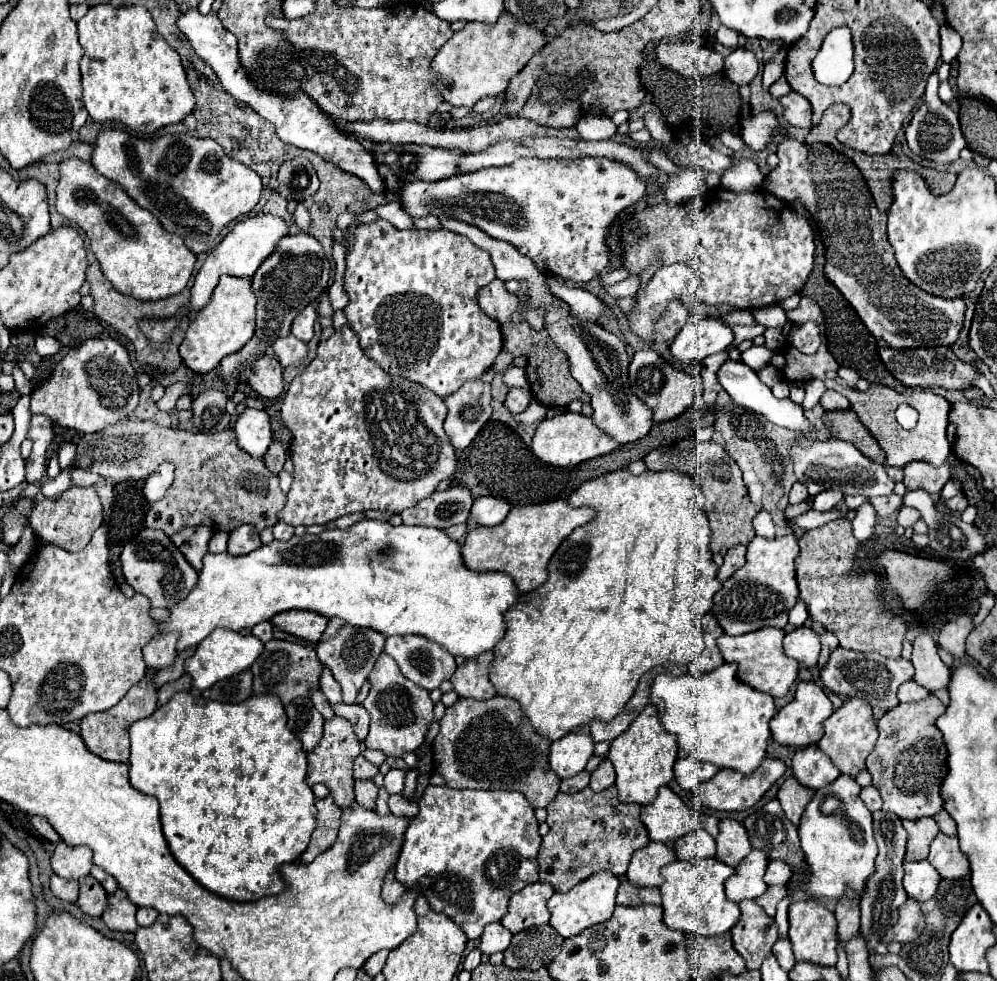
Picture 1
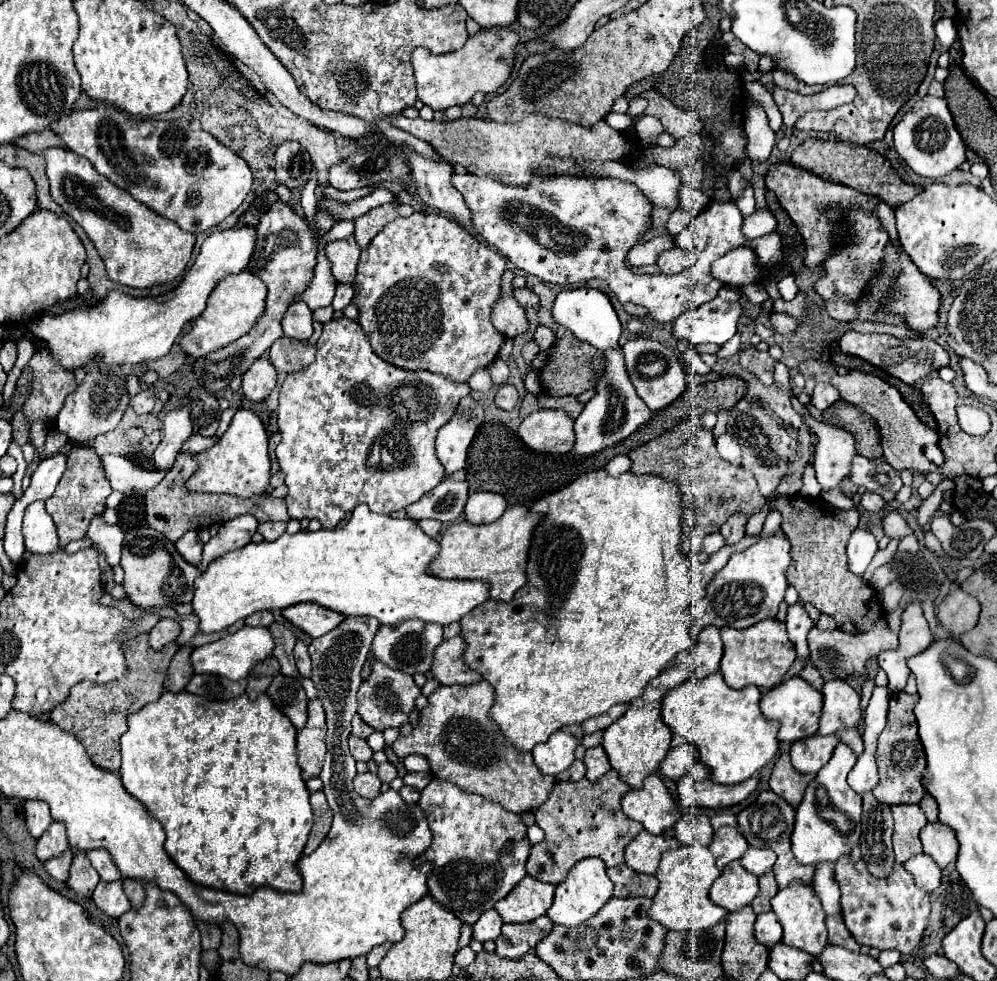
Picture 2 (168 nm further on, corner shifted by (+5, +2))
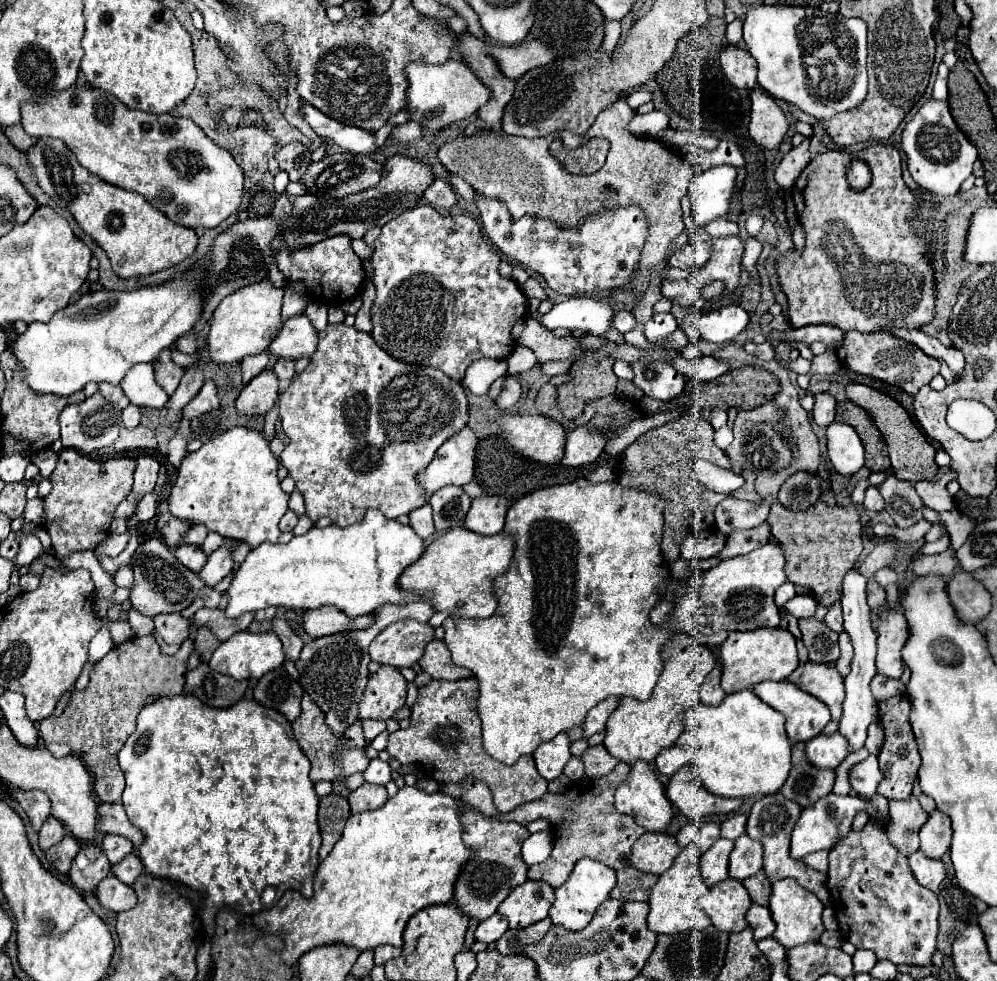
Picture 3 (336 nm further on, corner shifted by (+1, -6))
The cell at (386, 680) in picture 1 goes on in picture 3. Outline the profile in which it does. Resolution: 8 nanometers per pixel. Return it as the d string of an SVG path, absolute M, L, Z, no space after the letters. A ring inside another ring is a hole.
M381 666L371 674L365 694L359 702L361 720L389 720L405 706L407 680L393 666Z

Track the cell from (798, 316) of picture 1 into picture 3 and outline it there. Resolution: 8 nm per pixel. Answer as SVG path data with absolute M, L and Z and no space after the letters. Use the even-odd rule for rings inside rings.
M847 384L845 394L851 402L865 408L865 412L869 412L869 416L877 424L877 428L883 434L883 438L887 442L887 448L889 448L893 474L899 480L909 480L909 482L935 480L937 470L939 470L937 464L935 464L935 448L927 442L927 438L921 434L921 430L915 426L911 416L905 412L905 408L897 400L893 400L891 396L879 392L871 386L863 386L863 384Z

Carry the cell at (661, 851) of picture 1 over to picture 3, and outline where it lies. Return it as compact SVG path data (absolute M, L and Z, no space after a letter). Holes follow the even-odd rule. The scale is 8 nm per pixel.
M645 832L635 844L631 852L631 866L649 872L655 876L661 876L667 872L667 868L673 864L675 856L681 852L681 846L677 844L675 836L669 834L651 834Z

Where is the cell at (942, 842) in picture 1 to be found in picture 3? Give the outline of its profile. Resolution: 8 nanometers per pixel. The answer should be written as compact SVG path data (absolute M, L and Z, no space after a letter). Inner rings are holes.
M935 810L933 814L929 814L927 824L919 832L919 838L921 852L925 852L925 856L933 856L933 860L941 860L941 856L949 852L953 840L949 818L943 812Z

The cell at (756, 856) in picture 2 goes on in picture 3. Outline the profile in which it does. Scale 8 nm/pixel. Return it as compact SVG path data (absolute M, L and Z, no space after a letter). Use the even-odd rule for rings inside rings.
M747 834L735 840L735 848L729 856L729 876L735 880L747 880L763 868L763 848Z

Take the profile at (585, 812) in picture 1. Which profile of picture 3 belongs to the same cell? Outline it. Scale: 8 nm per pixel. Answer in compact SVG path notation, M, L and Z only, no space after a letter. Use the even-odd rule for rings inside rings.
M619 762L613 772L609 772L603 778L591 780L591 778L583 778L579 784L573 784L567 792L547 792L543 798L521 804L519 808L515 808L509 814L499 814L495 810L495 806L491 804L491 796L489 796L489 788L483 782L465 782L461 788L459 784L443 784L441 792L455 796L455 798L463 798L465 802L469 802L471 806L479 808L483 814L491 814L501 818L503 822L513 820L519 824L529 824L533 820L547 820L551 826L551 836L553 836L553 852L551 856L535 866L529 866L529 880L543 880L547 882L551 888L559 888L561 884L567 882L573 866L577 864L577 860L581 858L593 858L597 862L603 862L605 866L613 868L613 870L621 870L629 866L629 856L631 856L631 846L635 844L635 840L641 838L641 834L645 834L645 828L641 828L631 816L625 816L621 812L615 810L613 806L613 796L615 796L615 788L619 788L619 784L623 784L629 778L629 766Z

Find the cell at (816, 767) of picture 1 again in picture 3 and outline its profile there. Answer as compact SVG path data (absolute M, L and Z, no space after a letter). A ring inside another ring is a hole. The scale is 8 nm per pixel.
M835 732L831 736L819 734L813 740L809 740L805 744L805 754L813 766L835 770L847 758L849 752L845 738L839 732Z

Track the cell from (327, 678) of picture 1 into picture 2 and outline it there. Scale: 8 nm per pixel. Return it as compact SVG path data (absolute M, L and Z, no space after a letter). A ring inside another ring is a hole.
M297 640L293 654L295 654L295 662L297 662L297 670L299 670L299 674L305 676L305 678L309 678L309 672L311 672L311 660L309 660L309 652L307 652L305 642Z

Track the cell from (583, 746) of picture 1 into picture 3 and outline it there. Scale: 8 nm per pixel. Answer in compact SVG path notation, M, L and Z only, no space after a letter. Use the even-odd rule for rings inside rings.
M561 732L553 738L553 742L545 742L535 750L533 758L539 774L545 780L555 780L557 776L563 774L567 760L571 760L569 746L571 746L571 740L567 738L565 732Z

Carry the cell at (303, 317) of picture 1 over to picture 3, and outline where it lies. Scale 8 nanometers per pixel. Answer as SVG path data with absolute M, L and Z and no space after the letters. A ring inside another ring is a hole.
M305 314L291 316L277 338L271 342L269 352L273 352L277 358L301 358L301 356L311 356L317 348L317 330L309 322Z

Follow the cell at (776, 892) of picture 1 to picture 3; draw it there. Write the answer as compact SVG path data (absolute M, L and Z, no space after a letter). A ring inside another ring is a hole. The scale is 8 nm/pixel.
M763 870L757 872L755 876L751 876L749 880L745 880L743 884L749 890L749 896L751 896L753 902L757 902L761 906L769 906L769 896L771 896L773 890L771 890L771 882L767 880Z

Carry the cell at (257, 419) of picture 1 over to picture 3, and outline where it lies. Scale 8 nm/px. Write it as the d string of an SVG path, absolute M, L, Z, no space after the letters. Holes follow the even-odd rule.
M245 426L229 428L197 452L185 456L169 496L169 510L181 520L205 524L209 530L245 542L251 548L263 542L277 542L281 534L277 524L287 512L289 500L289 494L279 486L277 466L279 462L261 432Z

